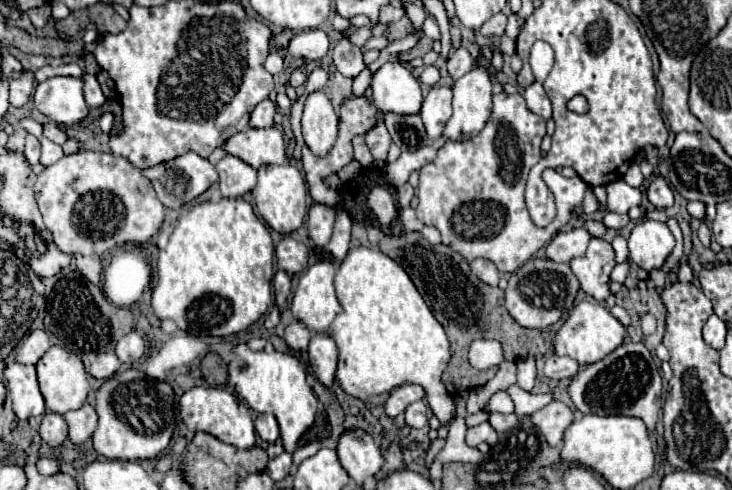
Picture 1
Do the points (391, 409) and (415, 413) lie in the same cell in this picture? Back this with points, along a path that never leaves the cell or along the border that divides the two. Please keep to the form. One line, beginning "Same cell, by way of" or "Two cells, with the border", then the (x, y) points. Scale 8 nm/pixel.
Two cells, with the border (403, 416), (406, 411), (406, 408), (410, 406), (410, 404), (413, 404), (418, 400), (425, 399)

